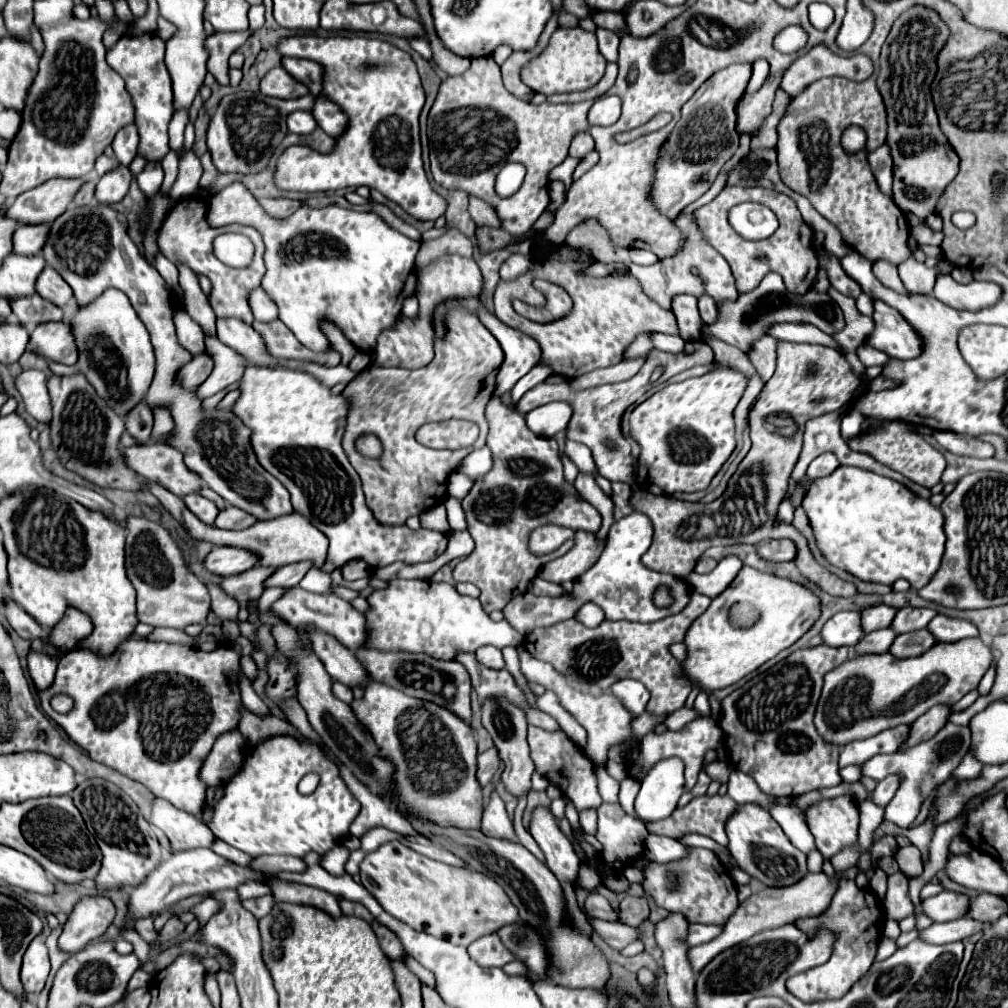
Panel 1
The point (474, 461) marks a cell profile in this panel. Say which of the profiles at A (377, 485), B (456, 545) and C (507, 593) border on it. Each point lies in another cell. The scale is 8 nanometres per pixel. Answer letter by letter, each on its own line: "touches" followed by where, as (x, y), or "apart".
A: touches (468, 454)
B: apart
C: touches (491, 465)

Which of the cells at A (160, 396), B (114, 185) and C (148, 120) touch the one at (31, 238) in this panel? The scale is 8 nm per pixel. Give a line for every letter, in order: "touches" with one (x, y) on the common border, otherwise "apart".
A: touches (46, 237)
B: apart
C: apart

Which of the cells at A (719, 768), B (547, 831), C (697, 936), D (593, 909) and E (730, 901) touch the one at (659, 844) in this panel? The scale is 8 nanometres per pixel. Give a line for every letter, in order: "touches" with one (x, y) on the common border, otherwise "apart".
A: apart
B: apart
C: apart
D: apart
E: touches (667, 862)

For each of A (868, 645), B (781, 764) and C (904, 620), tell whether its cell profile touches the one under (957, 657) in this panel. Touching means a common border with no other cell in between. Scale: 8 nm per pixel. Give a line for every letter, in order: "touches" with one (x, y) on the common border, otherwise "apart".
A: touches (870, 652)
B: touches (819, 699)
C: apart

